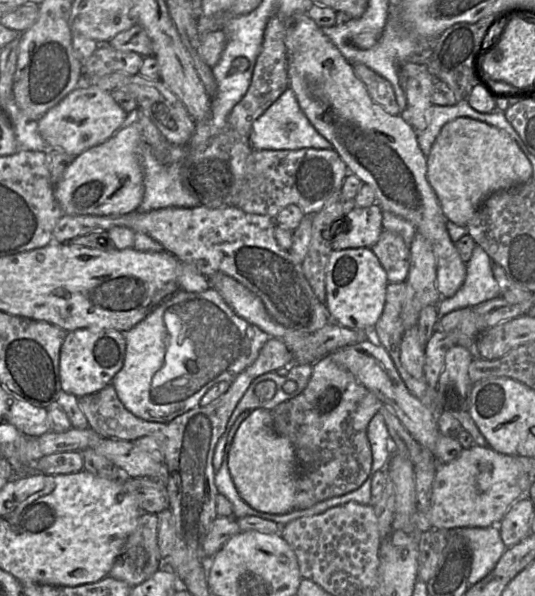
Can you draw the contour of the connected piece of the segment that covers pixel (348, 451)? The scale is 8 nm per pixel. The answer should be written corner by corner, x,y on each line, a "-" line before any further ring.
329,355
317,360
312,367
305,389
271,411
275,431
287,438
296,451
299,465
296,509
312,507
362,486
372,468
367,427
384,405

